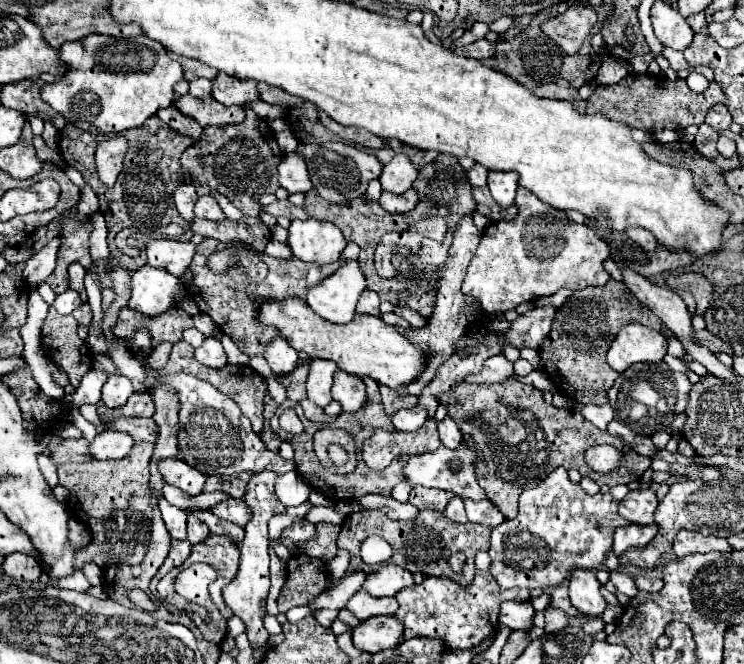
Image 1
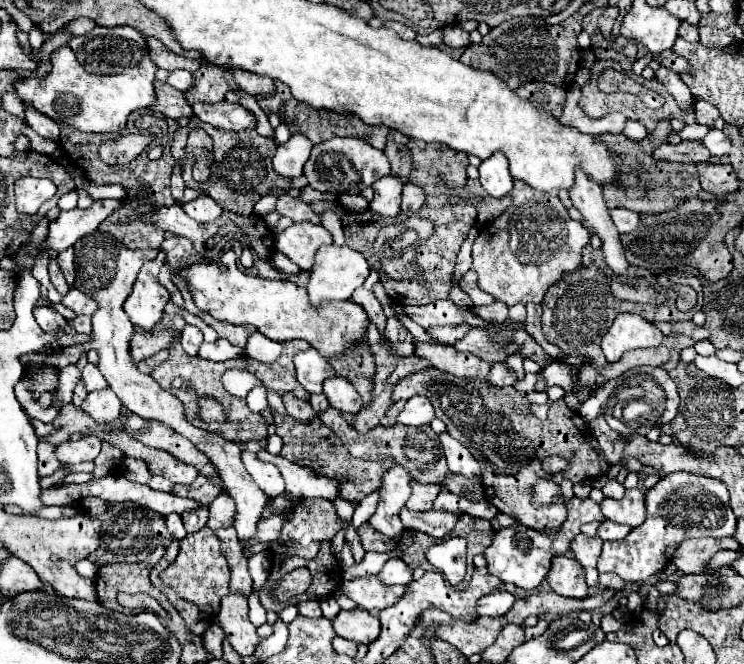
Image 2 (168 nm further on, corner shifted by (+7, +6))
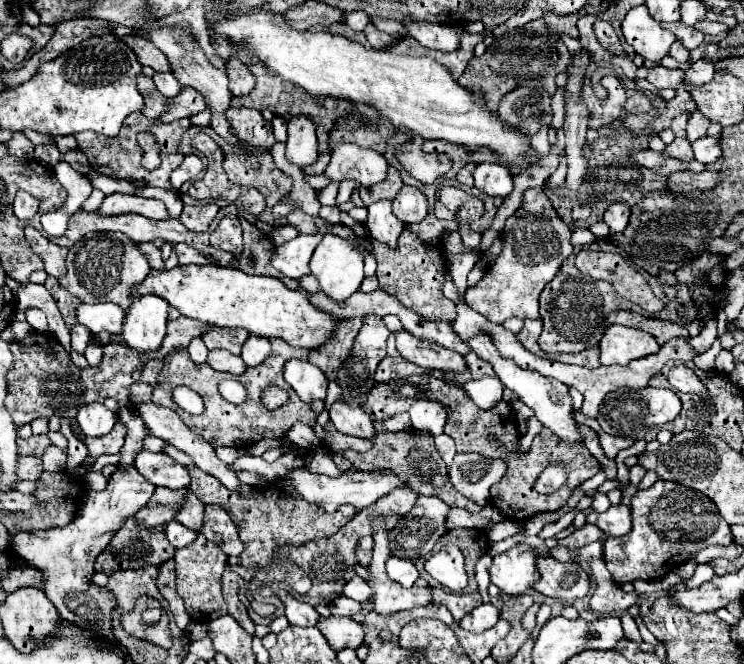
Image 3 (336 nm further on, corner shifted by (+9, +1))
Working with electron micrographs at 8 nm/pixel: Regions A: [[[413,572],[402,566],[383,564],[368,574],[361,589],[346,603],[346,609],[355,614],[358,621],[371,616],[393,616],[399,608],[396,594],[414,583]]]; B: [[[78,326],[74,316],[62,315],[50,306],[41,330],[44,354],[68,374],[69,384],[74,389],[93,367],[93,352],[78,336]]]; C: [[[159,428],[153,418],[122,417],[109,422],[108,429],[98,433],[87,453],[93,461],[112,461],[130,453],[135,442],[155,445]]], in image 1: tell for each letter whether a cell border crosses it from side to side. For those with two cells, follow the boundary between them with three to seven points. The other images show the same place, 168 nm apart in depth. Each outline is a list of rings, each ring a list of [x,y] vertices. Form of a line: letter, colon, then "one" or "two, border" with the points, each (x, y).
A: two, border (361, 589), (364, 588), (376, 597), (395, 597)
B: one
C: two, border (108, 428), (125, 432), (135, 441)

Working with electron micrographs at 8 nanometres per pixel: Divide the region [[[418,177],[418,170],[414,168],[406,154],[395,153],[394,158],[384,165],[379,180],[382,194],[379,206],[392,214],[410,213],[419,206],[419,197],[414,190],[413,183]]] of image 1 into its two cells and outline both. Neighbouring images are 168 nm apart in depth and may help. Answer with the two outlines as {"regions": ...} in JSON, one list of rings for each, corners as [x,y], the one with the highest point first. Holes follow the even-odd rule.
{"regions":[[[[395,153],[394,158],[384,165],[379,180],[382,192],[390,194],[405,194],[418,177],[418,170],[414,168],[406,154]]],[[[411,187],[405,194],[395,195],[382,192],[377,202],[379,202],[379,206],[387,212],[404,214],[417,209],[417,206],[419,206],[419,197],[414,187]]]]}

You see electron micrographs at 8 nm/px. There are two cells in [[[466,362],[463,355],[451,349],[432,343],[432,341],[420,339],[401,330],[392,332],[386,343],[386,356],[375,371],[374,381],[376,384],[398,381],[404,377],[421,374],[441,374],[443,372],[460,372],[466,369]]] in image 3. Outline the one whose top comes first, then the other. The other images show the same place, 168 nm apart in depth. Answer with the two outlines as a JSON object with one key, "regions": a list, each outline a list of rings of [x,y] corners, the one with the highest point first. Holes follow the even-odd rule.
{"regions":[[[[401,330],[392,332],[397,352],[414,365],[421,366],[435,373],[460,372],[467,368],[463,355],[451,349],[432,343],[432,341],[420,339]]],[[[390,334],[386,343],[386,356],[381,360],[381,363],[379,363],[375,371],[374,381],[376,384],[390,383],[391,381],[398,381],[404,377],[427,373],[434,374],[435,371],[427,370],[403,359],[397,352],[393,334]]]]}

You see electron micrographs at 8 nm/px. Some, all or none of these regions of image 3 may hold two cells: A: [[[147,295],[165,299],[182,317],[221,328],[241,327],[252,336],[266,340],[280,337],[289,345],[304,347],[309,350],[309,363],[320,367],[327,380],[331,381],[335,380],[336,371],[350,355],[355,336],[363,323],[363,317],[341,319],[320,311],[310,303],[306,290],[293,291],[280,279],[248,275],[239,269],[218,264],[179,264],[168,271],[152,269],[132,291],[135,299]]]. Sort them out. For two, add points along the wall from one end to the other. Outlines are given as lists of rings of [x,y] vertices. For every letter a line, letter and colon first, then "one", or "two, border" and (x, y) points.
A: two, border (338, 318), (331, 335), (314, 349), (309, 350)

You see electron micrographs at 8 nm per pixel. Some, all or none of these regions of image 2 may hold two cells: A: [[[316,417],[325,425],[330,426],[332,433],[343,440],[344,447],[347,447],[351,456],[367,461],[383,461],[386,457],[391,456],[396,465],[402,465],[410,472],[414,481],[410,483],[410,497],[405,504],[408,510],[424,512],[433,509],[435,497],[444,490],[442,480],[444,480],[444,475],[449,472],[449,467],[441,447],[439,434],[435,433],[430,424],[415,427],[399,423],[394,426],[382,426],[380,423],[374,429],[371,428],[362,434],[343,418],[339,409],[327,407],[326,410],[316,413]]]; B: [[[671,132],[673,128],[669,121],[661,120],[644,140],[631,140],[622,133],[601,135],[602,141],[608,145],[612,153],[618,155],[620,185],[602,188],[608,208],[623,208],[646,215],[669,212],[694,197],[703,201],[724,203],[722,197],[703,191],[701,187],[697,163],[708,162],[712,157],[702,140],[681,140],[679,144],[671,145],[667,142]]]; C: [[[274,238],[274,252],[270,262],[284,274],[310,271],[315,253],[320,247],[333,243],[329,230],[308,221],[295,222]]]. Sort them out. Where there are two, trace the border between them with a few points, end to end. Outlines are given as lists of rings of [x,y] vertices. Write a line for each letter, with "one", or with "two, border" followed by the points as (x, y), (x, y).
A: two, border (414, 481), (428, 483), (441, 485)
B: two, border (668, 143), (661, 144), (653, 151), (655, 158), (671, 161), (693, 161), (696, 163)
C: two, border (274, 249), (283, 253), (300, 269)

